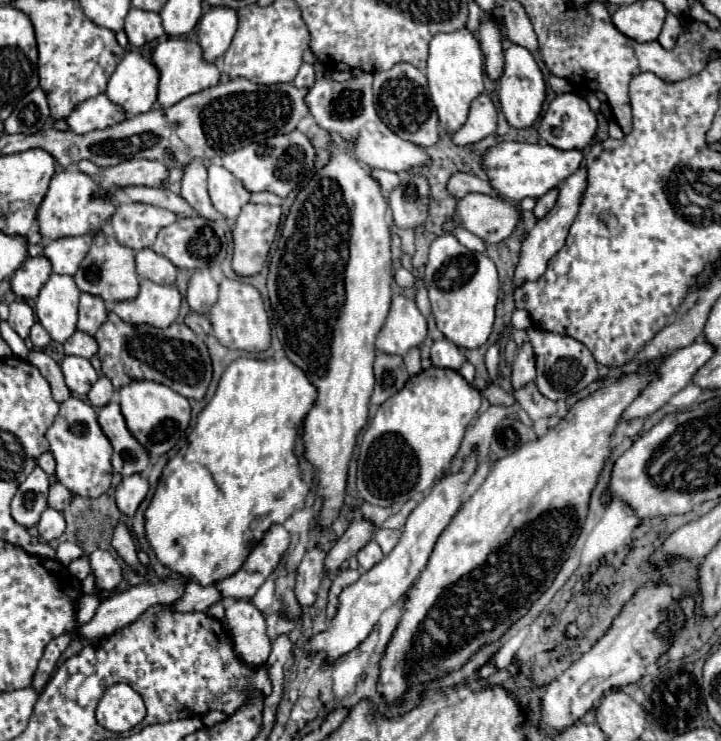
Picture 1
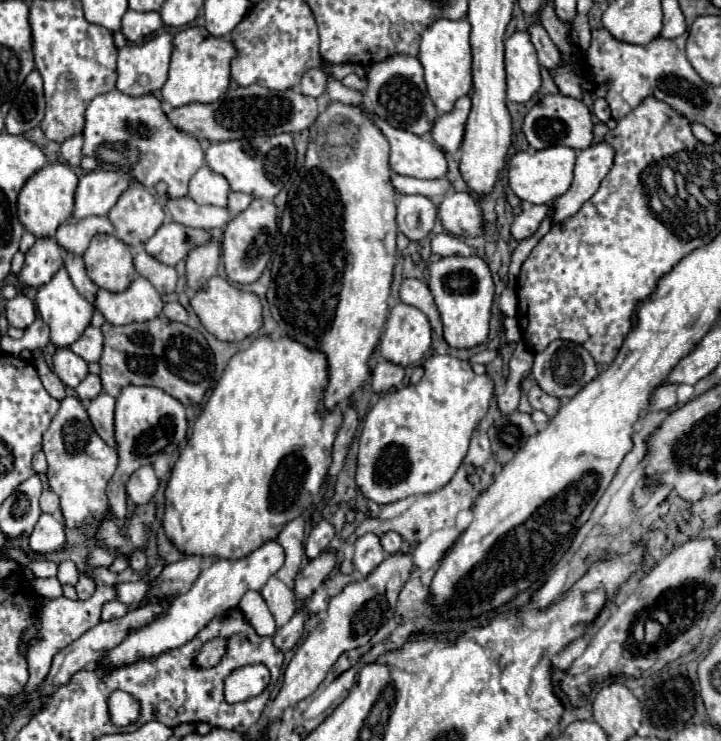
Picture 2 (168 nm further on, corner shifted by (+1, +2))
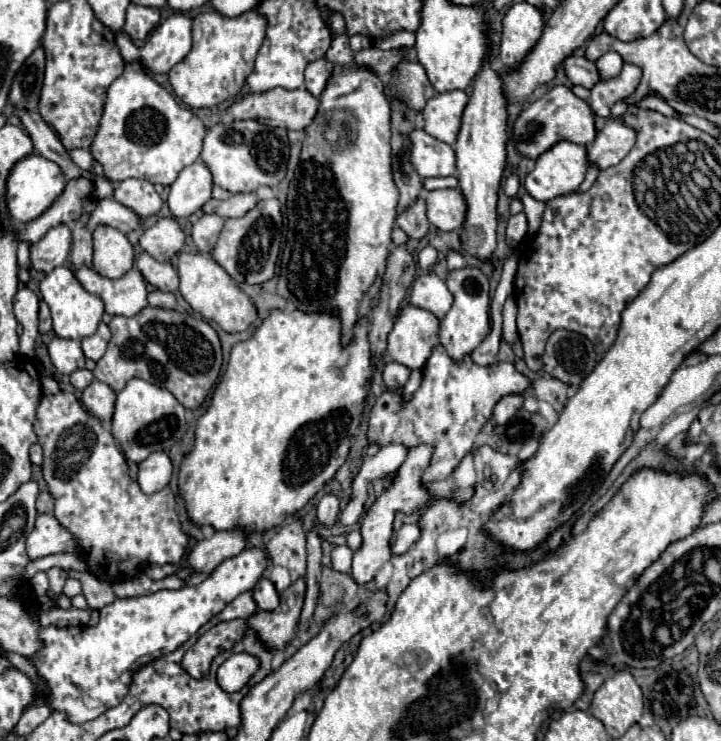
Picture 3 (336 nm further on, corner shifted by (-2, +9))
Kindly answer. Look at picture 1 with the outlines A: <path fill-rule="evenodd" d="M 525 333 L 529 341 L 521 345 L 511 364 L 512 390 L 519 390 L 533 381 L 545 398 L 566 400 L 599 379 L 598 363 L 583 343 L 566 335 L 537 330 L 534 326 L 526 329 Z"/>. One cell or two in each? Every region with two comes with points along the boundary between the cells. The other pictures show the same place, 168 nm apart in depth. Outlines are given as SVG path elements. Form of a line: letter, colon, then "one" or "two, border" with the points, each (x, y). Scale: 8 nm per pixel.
A: two, border (529, 340), (535, 360), (534, 381)

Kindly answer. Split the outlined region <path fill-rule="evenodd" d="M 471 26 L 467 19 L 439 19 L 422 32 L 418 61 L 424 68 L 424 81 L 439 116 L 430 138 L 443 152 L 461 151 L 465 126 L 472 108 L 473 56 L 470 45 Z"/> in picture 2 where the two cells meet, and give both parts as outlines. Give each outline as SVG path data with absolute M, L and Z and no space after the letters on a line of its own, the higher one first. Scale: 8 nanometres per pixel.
M439 19L422 32L418 61L424 68L424 81L438 114L450 113L456 101L473 90L470 32L467 19Z
M462 96L450 113L439 114L432 127L430 138L443 152L461 151L465 126L472 108L471 96Z

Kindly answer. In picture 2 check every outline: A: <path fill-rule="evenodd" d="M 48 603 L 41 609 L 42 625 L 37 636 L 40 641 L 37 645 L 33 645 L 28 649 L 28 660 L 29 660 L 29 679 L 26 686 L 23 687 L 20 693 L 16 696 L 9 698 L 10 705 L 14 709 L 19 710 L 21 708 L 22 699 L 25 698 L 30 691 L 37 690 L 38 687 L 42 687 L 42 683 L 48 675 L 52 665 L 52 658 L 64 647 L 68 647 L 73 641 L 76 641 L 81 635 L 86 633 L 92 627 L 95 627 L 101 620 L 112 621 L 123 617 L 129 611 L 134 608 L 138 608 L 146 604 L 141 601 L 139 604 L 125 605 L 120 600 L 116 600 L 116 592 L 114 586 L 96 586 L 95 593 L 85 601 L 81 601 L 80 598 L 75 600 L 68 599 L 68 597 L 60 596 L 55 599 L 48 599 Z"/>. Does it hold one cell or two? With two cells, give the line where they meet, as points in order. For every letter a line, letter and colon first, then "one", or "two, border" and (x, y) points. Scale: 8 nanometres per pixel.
A: two, border (115, 600), (109, 600), (103, 606), (100, 611), (101, 619)

